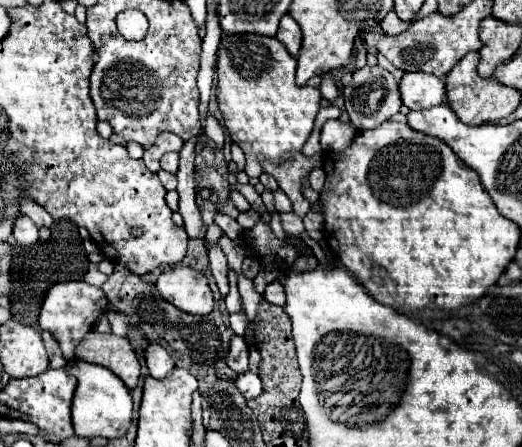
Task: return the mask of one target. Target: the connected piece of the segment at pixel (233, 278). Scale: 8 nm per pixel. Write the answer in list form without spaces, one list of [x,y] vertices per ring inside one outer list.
[[[228,268],[228,279],[230,290],[225,297],[225,305],[229,314],[233,314],[237,313],[241,308],[241,297],[237,286],[237,274],[231,268]]]

